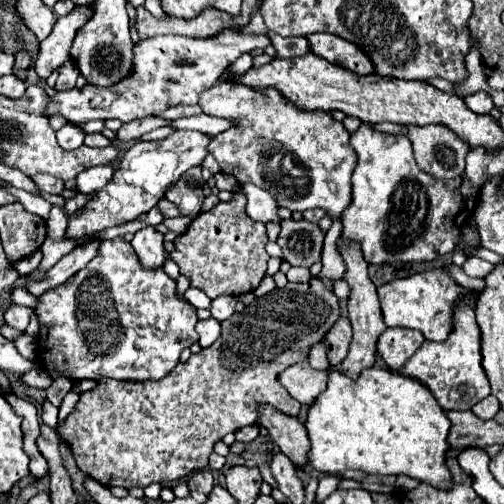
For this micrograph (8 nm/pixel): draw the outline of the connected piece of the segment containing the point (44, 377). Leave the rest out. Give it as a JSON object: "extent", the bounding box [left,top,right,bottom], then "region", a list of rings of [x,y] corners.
{"extent":[21,369,52,390],"region":[[[35,369],[23,374],[21,381],[28,386],[45,390],[52,384],[50,378],[44,371],[35,372]]]}

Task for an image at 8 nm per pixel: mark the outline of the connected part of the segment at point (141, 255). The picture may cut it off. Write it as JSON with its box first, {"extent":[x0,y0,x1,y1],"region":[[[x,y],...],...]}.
{"extent":[134,226,166,270],"region":[[[152,226],[142,228],[140,232],[134,234],[134,252],[140,260],[140,264],[146,270],[156,270],[162,268],[166,262],[166,250],[162,246],[164,236],[160,232],[156,232]]]}

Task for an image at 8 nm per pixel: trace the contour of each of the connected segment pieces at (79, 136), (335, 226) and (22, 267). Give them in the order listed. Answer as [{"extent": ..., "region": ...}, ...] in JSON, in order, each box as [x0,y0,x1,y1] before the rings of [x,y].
[{"extent":[56,124,86,150],"region":[[[68,124],[68,126],[64,126],[64,128],[60,128],[60,130],[56,132],[56,142],[58,142],[58,146],[60,146],[62,150],[76,150],[76,148],[82,146],[84,136],[86,136],[86,134],[84,134],[78,126]]]},{"extent":[320,220,344,280],"region":[[[338,220],[332,222],[332,228],[326,232],[324,238],[324,250],[322,250],[322,272],[320,278],[322,280],[344,280],[344,260],[338,252],[338,238],[342,232],[342,224]]]},{"extent":[13,250,42,275],"region":[[[40,250],[34,252],[34,254],[24,258],[13,265],[13,268],[18,271],[20,275],[26,275],[35,270],[42,259],[42,253]]]}]

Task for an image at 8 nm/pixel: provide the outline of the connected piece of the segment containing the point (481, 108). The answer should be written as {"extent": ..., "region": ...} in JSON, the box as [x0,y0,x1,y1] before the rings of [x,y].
{"extent":[464,92,494,114],"region":[[[478,92],[478,94],[466,96],[464,102],[466,102],[466,106],[468,106],[472,112],[476,112],[476,114],[488,114],[488,112],[494,108],[492,98],[490,98],[486,92]]]}

